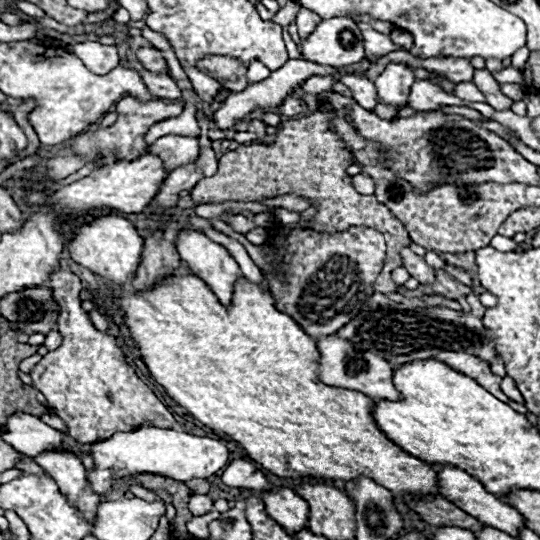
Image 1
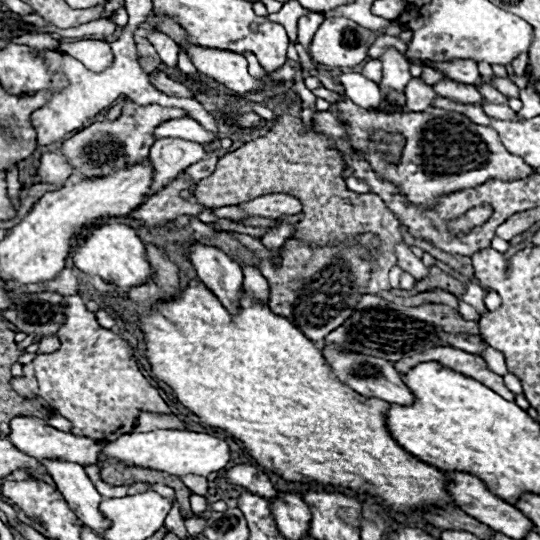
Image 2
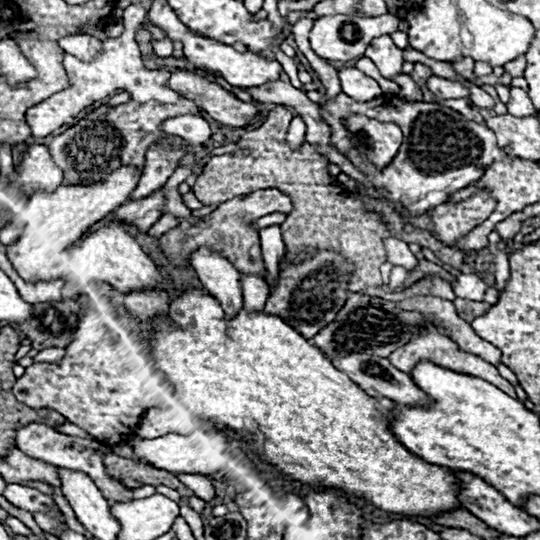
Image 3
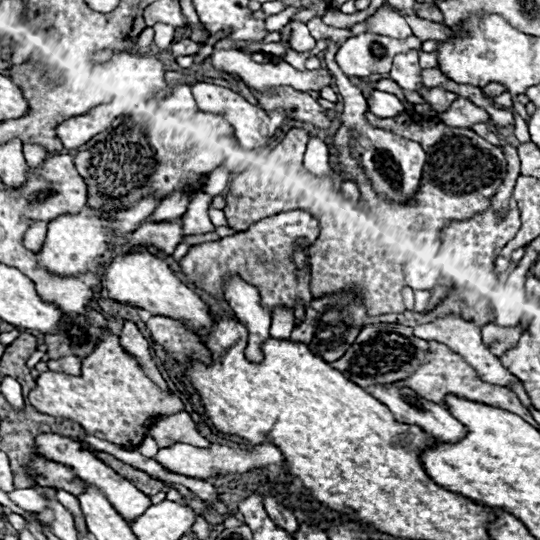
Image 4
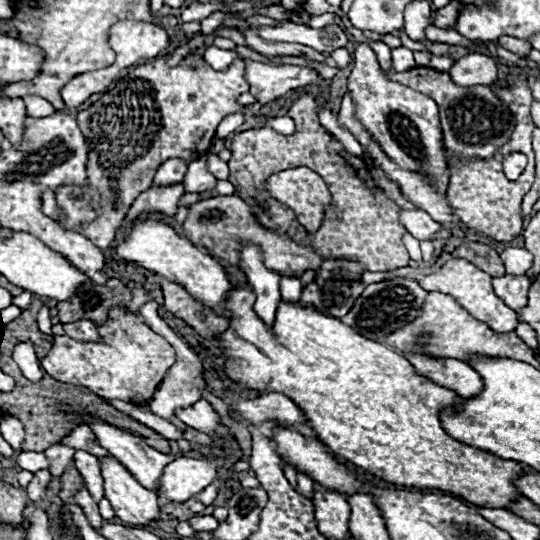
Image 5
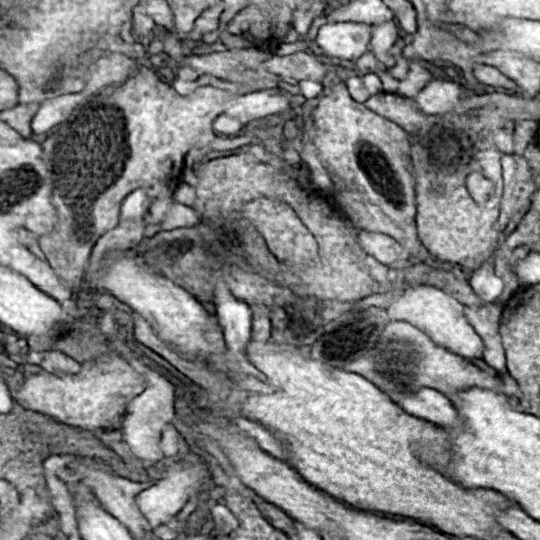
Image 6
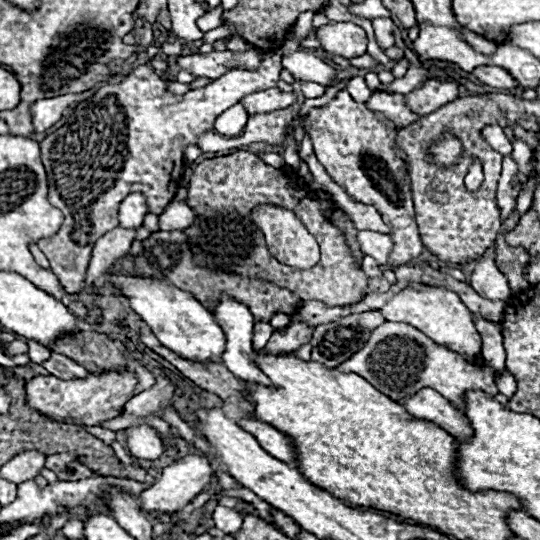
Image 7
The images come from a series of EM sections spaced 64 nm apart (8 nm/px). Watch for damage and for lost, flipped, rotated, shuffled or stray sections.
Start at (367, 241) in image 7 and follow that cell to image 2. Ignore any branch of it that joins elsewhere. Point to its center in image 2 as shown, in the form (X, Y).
(409, 263)

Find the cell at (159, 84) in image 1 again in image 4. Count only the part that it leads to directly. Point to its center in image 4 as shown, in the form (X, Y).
(253, 127)

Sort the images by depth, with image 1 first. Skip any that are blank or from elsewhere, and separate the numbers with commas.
1, 2, 3, 4, 5, 6, 7

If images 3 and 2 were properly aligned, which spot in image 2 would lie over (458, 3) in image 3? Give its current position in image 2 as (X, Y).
(463, 8)

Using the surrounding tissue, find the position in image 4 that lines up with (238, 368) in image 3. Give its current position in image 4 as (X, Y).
(262, 389)

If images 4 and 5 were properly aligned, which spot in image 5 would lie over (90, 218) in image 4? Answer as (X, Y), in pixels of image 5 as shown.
(96, 179)

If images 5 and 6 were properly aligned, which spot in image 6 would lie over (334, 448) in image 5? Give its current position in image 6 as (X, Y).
(304, 476)

